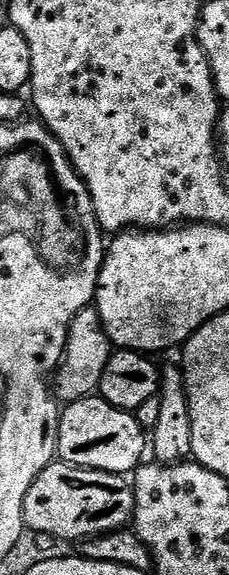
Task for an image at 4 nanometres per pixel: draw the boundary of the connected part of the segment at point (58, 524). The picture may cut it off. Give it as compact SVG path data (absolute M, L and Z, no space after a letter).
M64 462L49 464L47 470L31 484L23 504L24 524L32 533L49 533L66 542L80 542L93 539L103 533L120 531L132 519L134 512L134 494L130 481L120 473L91 471L85 468L71 467Z

